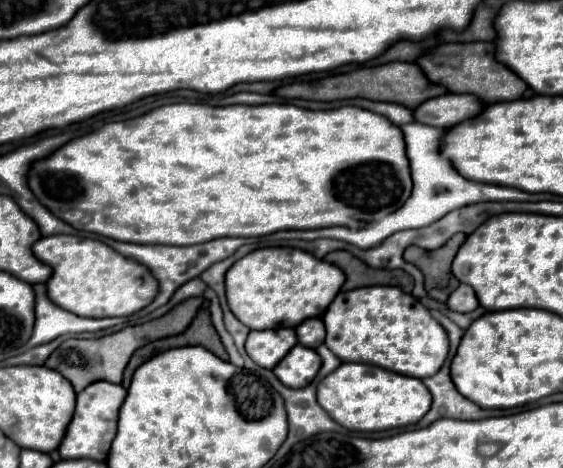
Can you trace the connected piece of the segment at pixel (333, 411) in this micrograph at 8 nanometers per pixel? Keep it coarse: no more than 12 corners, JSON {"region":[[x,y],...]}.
{"region":[[341,364],[317,402],[355,432],[419,422],[431,394],[419,378]]}

